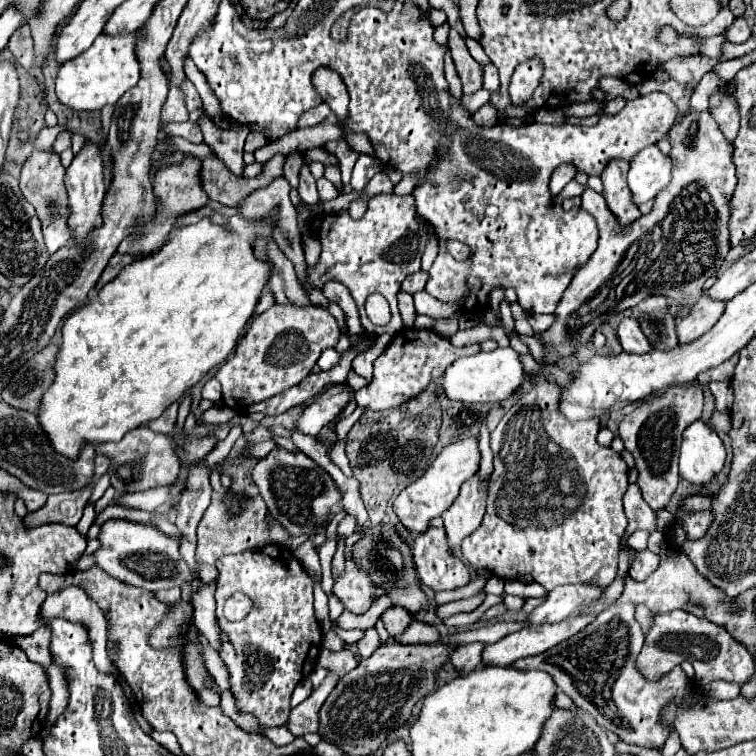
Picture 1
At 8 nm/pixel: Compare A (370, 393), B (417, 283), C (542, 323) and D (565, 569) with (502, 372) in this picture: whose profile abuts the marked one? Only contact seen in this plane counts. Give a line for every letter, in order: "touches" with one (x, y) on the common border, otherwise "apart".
A: touches (459, 358)
B: apart
C: apart
D: touches (520, 390)

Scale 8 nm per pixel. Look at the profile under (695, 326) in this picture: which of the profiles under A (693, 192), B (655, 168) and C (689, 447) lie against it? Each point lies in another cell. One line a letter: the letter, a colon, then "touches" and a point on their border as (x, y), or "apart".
A: touches (692, 307)
B: apart
C: apart

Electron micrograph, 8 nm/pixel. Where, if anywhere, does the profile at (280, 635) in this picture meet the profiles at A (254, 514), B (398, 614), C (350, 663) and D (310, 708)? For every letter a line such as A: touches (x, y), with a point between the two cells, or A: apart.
A: touches (241, 551)
B: apart
C: touches (317, 656)
D: touches (288, 716)

